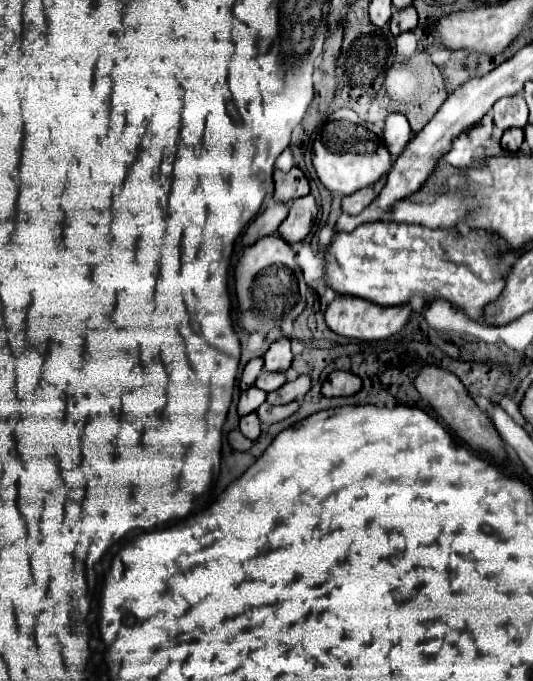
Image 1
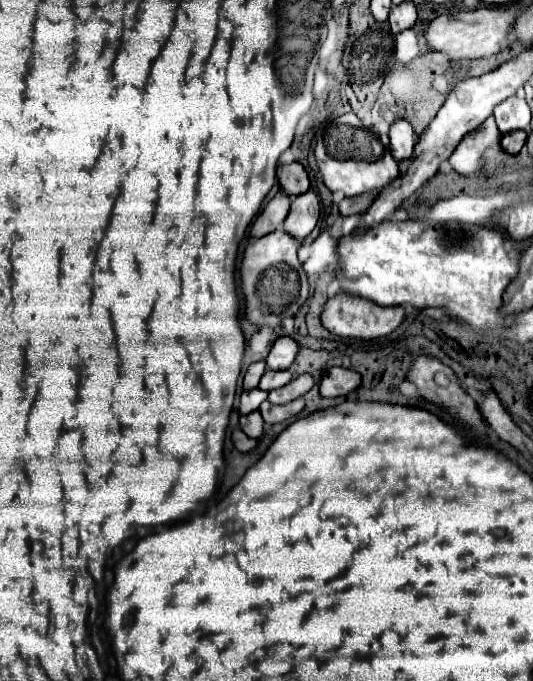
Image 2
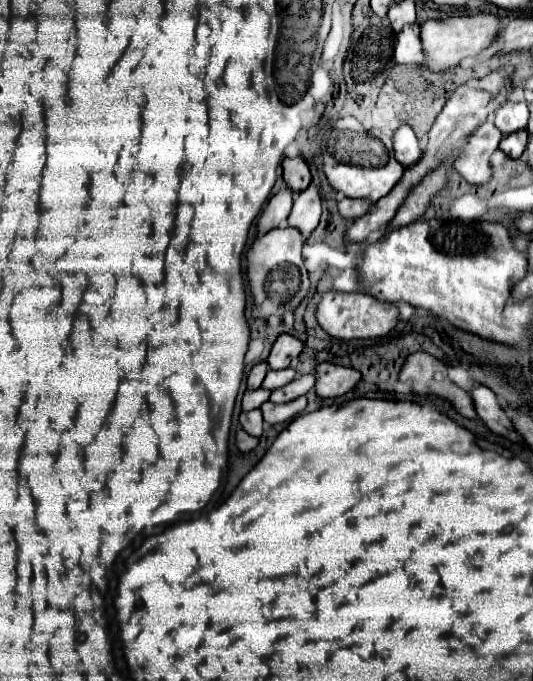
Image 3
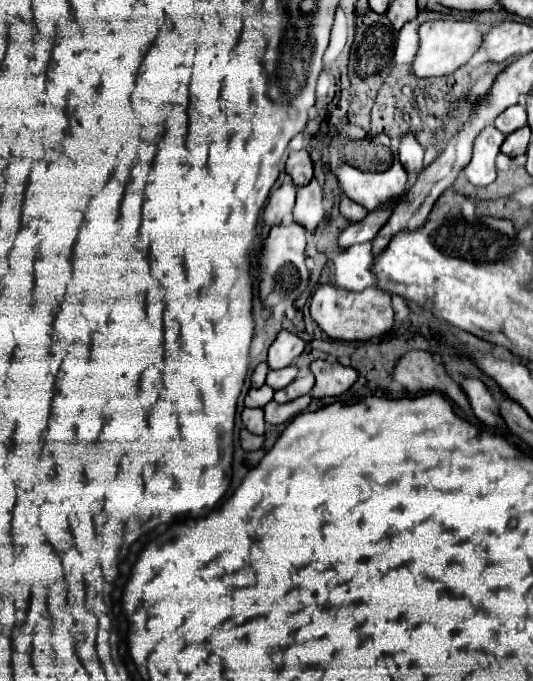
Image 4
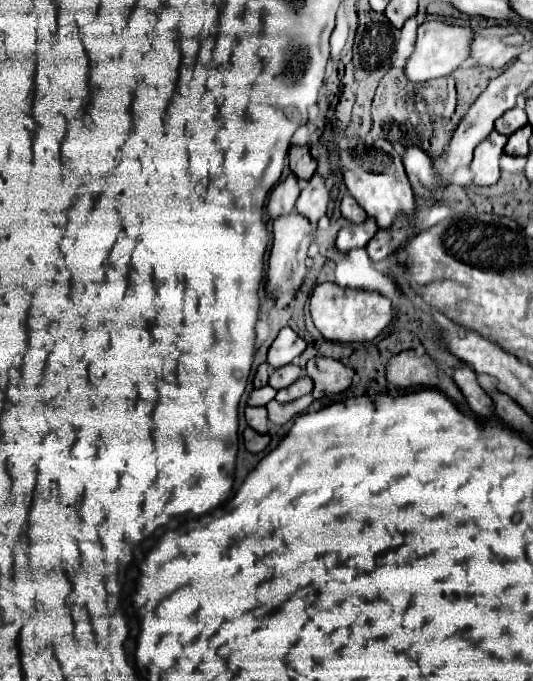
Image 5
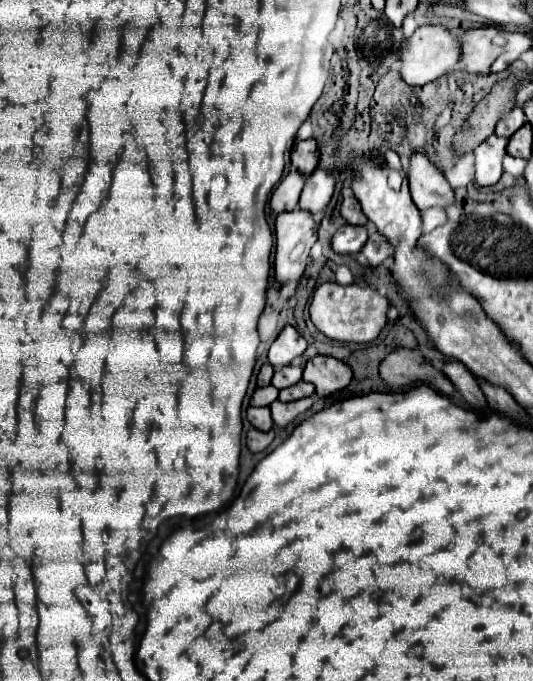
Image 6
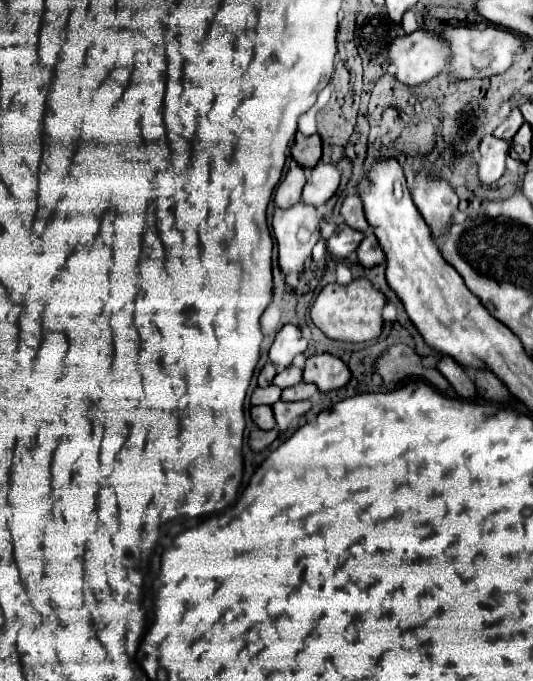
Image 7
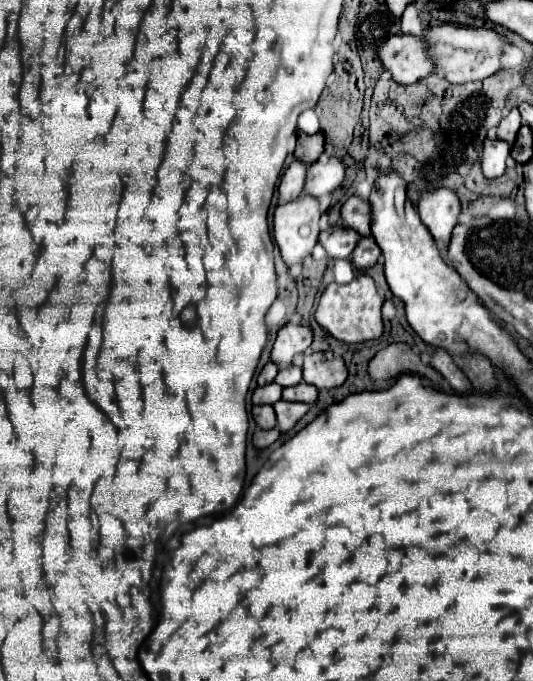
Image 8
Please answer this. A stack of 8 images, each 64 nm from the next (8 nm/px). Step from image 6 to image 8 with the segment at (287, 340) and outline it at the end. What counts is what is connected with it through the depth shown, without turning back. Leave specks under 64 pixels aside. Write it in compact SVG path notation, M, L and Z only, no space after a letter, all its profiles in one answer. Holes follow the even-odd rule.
M286 324L274 342L272 362L278 366L290 366L296 354L302 354L312 344L312 328L304 324Z

